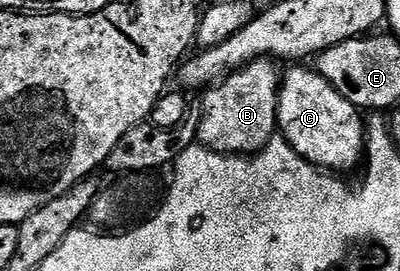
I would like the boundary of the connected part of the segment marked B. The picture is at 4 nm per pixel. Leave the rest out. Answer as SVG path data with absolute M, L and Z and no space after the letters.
M257 59L252 61L248 65L244 65L238 71L229 72L225 77L218 80L217 83L205 88L204 94L206 95L202 99L202 107L198 111L198 143L201 146L206 147L209 151L218 151L221 155L252 155L262 150L263 147L268 145L270 139L275 138L278 131L278 88L280 86L280 71L277 71L275 60L269 59Z

